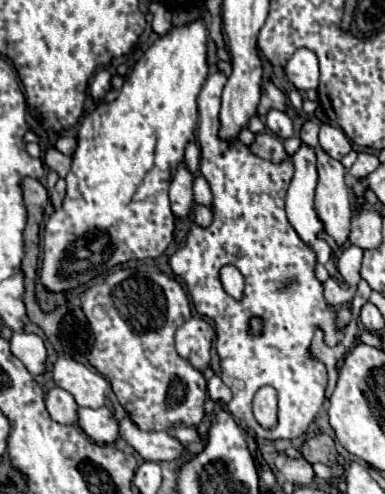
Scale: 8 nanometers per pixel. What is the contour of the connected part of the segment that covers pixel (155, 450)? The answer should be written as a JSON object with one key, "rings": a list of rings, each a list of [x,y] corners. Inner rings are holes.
{"rings":[[[128,416],[118,422],[120,438],[128,442],[144,460],[160,462],[160,460],[174,460],[184,452],[182,444],[168,436],[168,432],[146,432],[140,430]]]}

